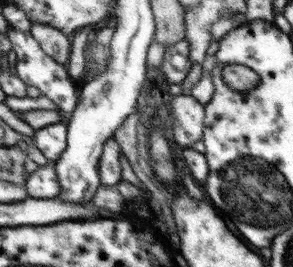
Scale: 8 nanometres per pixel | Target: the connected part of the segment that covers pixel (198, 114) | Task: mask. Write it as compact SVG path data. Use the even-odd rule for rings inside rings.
M174 95L170 103L173 121L173 140L179 148L185 149L187 145L201 140L203 129L203 107L190 95Z

